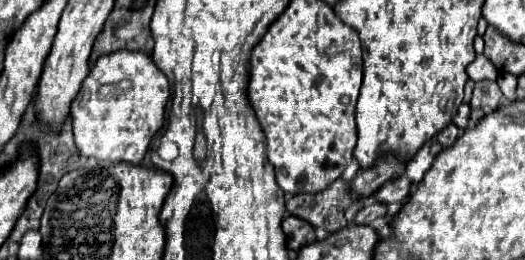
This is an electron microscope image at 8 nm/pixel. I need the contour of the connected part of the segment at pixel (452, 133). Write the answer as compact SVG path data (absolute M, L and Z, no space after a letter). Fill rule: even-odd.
M449 124L445 130L441 130L441 132L437 134L437 142L439 142L443 148L449 148L449 146L457 140L457 136L459 136L459 128L457 128L455 124Z

